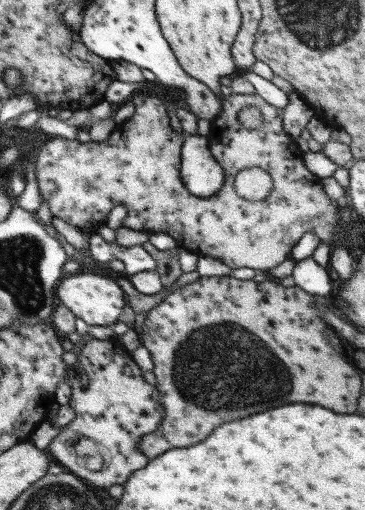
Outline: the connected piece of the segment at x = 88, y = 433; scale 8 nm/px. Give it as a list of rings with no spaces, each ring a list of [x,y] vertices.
[[[87,338],[76,349],[77,362],[87,375],[87,386],[81,393],[72,393],[69,405],[75,411],[75,418],[68,425],[60,428],[60,433],[51,441],[47,452],[54,463],[77,477],[81,477],[88,485],[109,488],[112,485],[125,483],[129,473],[147,465],[147,456],[139,450],[142,438],[154,433],[161,424],[165,411],[159,401],[156,387],[145,381],[142,370],[136,365],[132,354],[117,340],[100,341]]]

